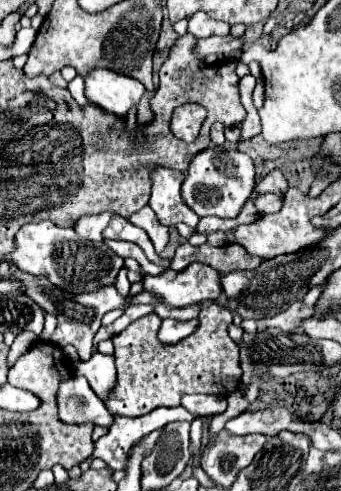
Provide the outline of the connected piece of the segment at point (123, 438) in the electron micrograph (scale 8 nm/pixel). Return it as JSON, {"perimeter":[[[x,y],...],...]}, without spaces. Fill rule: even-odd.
{"perimeter":[[[184,406],[176,408],[156,408],[152,414],[146,414],[142,418],[124,418],[114,416],[114,422],[110,426],[110,432],[94,442],[92,458],[102,458],[112,470],[124,470],[128,454],[136,442],[140,442],[144,436],[148,436],[156,428],[164,428],[168,422],[174,420],[188,420],[194,418],[206,420],[206,416],[196,416],[188,412]]]}

